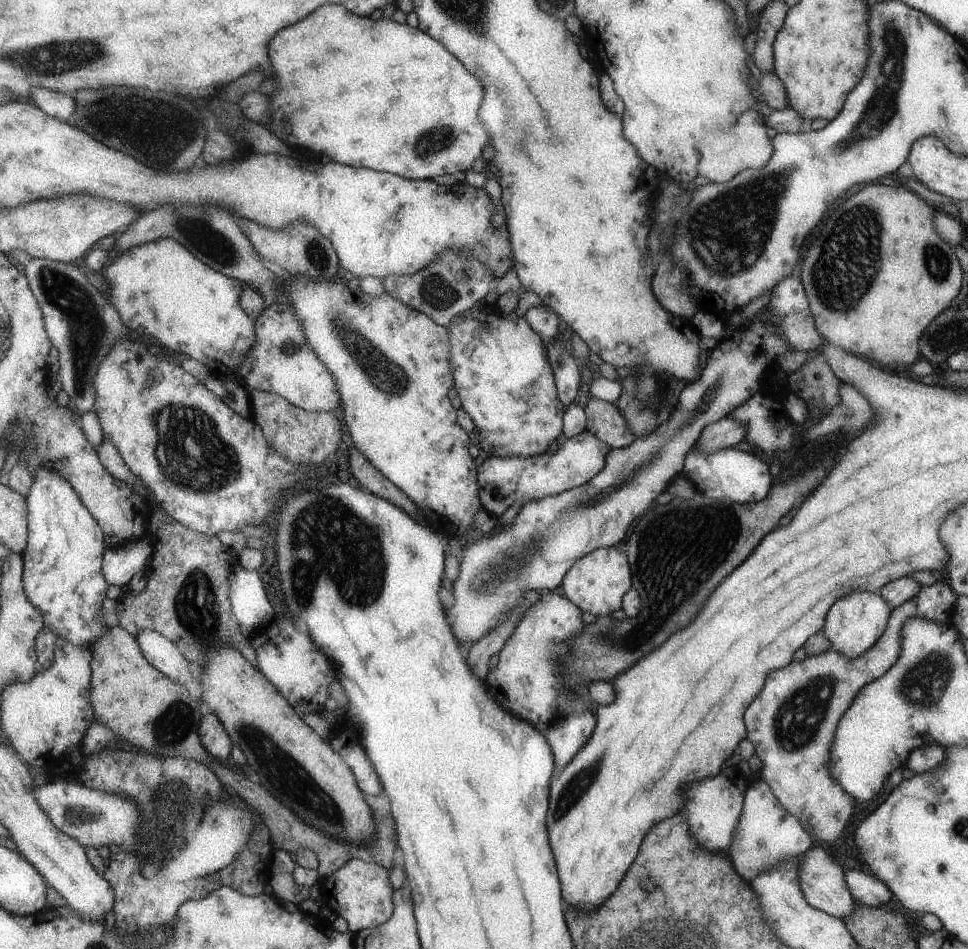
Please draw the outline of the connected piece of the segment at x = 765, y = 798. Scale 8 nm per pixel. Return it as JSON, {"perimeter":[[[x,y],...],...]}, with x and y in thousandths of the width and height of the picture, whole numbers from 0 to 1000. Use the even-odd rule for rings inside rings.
{"perimeter":[[[784,820],[770,830],[770,854],[765,855],[765,864],[761,868],[759,889],[755,894],[757,915],[770,928],[781,926],[782,923],[807,910],[809,906],[819,906],[830,901],[840,887],[835,876],[823,864],[822,860],[813,856],[802,839],[799,839],[794,827]]]}

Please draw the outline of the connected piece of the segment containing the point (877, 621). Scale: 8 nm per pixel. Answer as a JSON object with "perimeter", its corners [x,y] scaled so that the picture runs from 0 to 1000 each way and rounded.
{"perimeter":[[[879,624],[869,631],[865,631],[863,635],[856,640],[854,651],[851,652],[849,661],[850,670],[854,672],[854,677],[858,679],[857,683],[869,687],[879,693],[885,693],[901,683],[905,674],[913,668],[917,652],[920,651],[921,639],[909,628],[907,624]]]}

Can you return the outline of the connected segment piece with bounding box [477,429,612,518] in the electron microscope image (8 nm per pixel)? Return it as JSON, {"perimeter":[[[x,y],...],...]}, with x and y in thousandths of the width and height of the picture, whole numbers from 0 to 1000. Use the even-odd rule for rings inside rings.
{"perimeter":[[[604,452],[596,458],[585,462],[584,466],[575,471],[571,478],[565,478],[563,475],[557,481],[544,481],[544,483],[536,483],[536,481],[522,481],[522,483],[502,482],[493,491],[496,530],[501,538],[513,546],[532,529],[538,529],[538,532],[540,532],[551,527],[563,525],[565,522],[576,522],[611,506],[624,492],[625,484],[631,474],[631,470],[625,468],[617,459]]]}

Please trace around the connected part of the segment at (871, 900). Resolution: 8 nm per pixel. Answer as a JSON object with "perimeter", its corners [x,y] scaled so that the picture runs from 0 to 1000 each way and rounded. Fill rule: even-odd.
{"perimeter":[[[894,916],[892,918],[875,917],[871,923],[880,947],[886,953],[898,956],[913,955],[923,945],[913,928],[909,928],[902,922],[899,923]]]}

